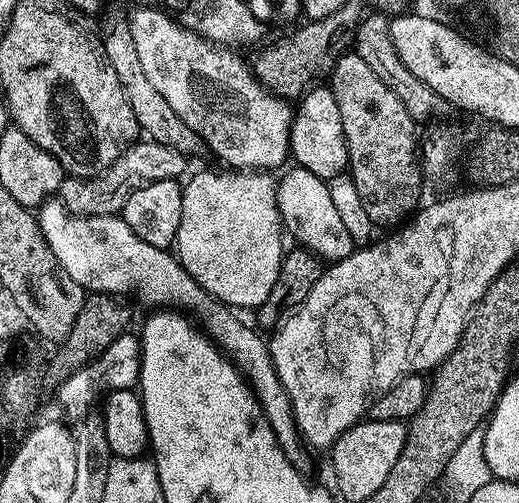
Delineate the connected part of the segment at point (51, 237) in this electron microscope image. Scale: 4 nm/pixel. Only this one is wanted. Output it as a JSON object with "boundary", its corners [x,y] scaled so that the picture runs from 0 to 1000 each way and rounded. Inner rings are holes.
{"boundary":[[[91,396],[73,410],[71,437],[87,483],[94,483],[102,507],[110,507],[110,523],[118,523],[118,531],[133,547],[141,547],[141,555],[148,555],[148,563],[164,579],[256,586],[276,606],[328,610],[331,616],[374,626],[399,668],[453,720],[462,742],[474,750],[526,865],[545,891],[545,903],[570,932],[590,934],[593,895],[578,871],[553,779],[526,730],[516,680],[509,672],[505,678],[461,632],[466,628],[459,620],[405,590],[376,561],[372,547],[356,539],[335,501],[279,483],[279,475],[260,465],[256,451],[249,451],[235,429],[177,423],[154,427],[143,419],[133,421],[131,410],[112,396]]]}

